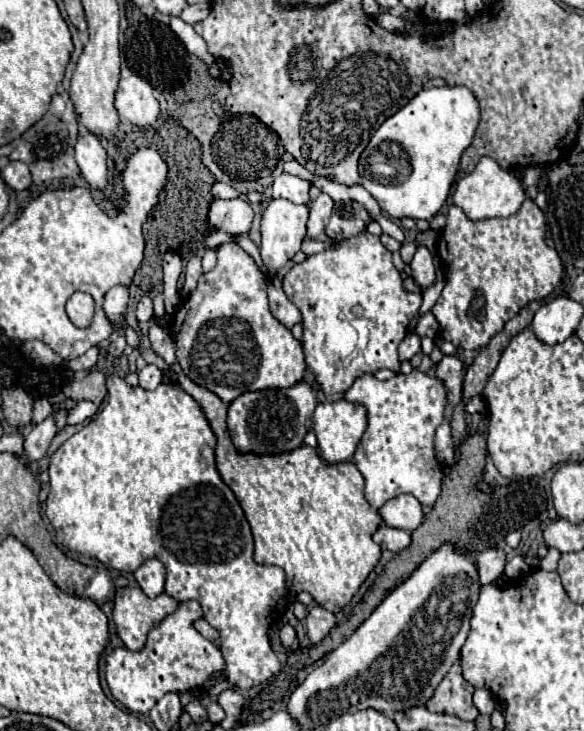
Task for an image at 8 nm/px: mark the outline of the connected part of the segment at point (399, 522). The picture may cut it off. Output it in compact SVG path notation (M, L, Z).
M398 495L380 507L380 515L388 527L414 531L422 523L422 505L412 495Z

